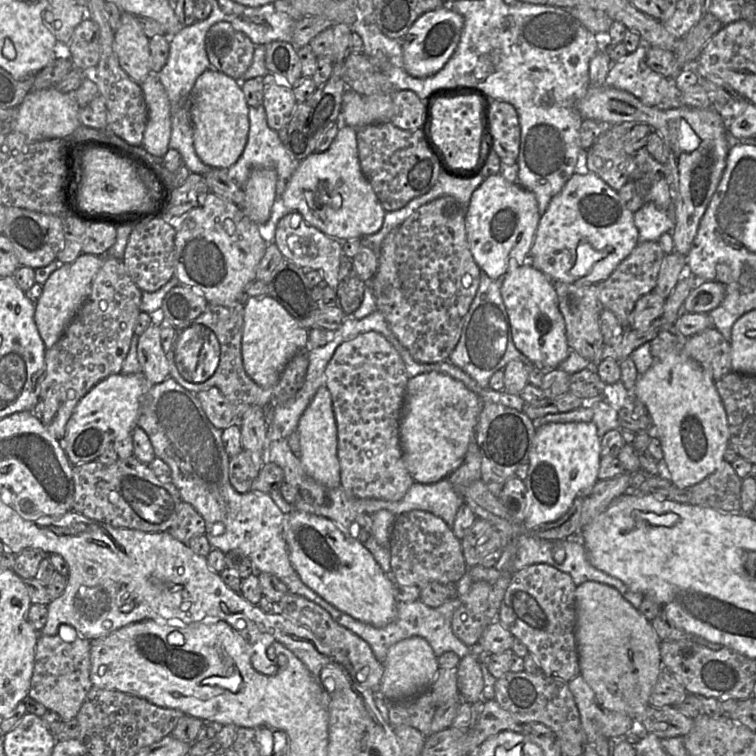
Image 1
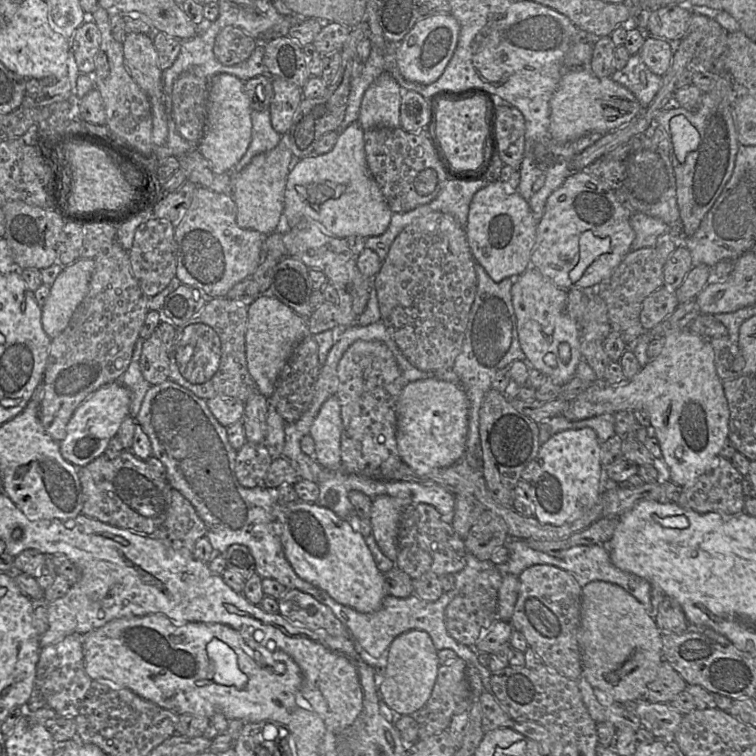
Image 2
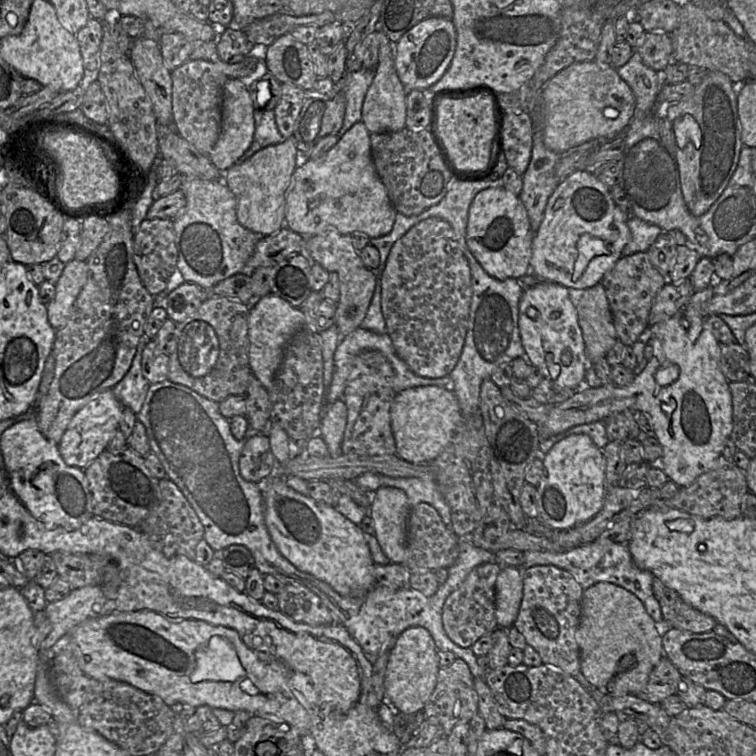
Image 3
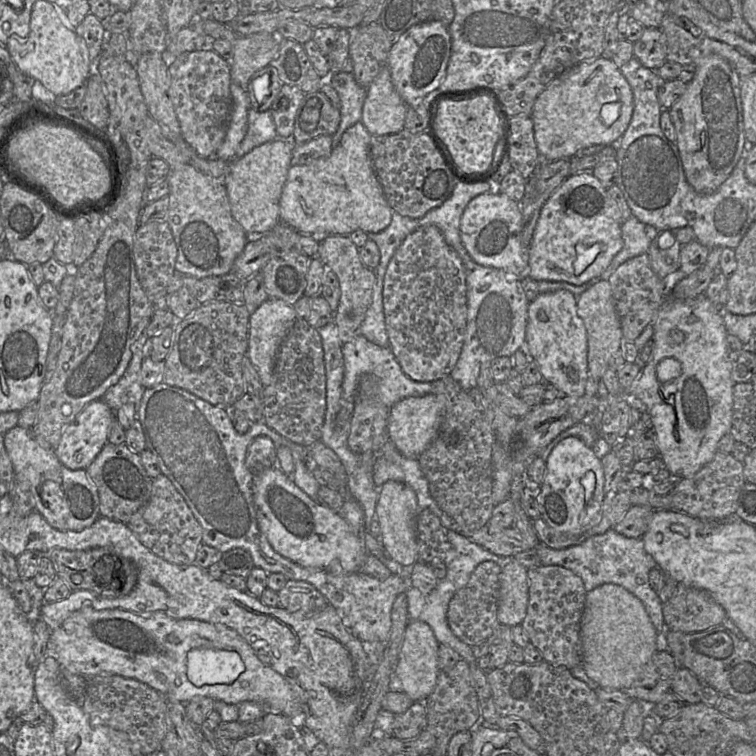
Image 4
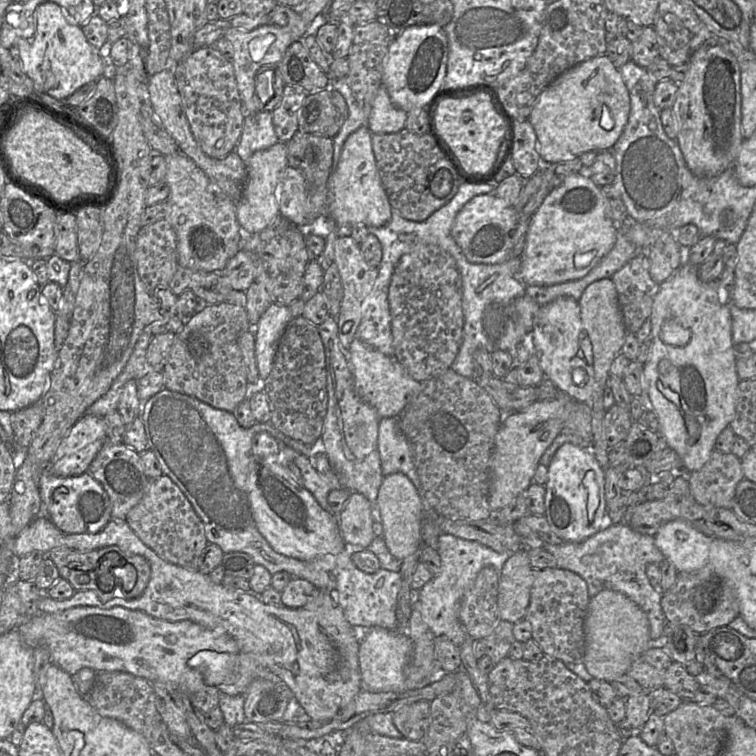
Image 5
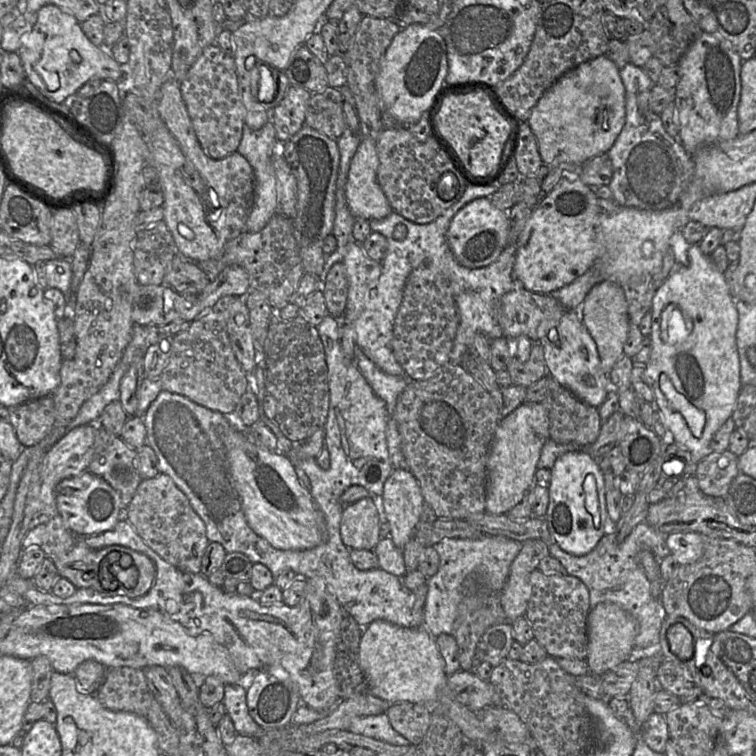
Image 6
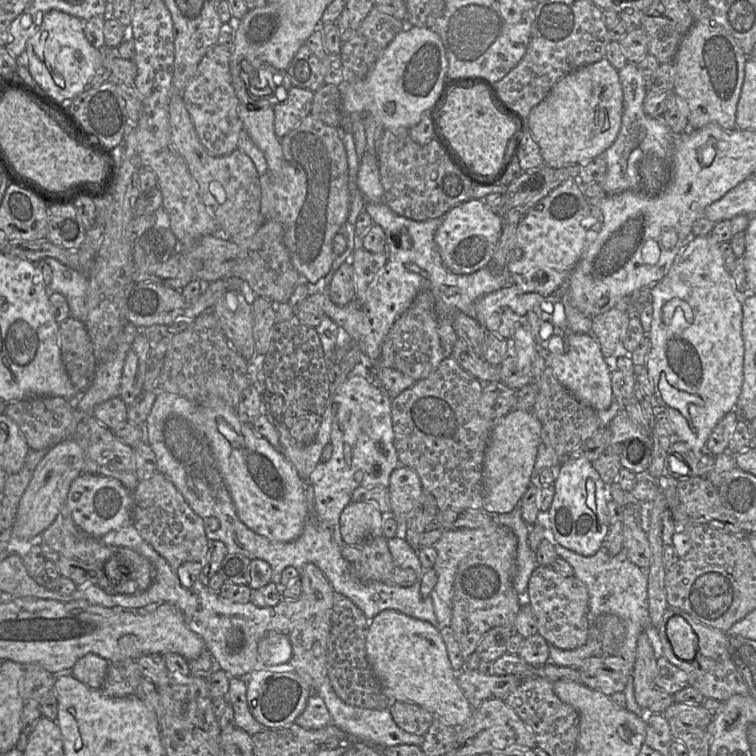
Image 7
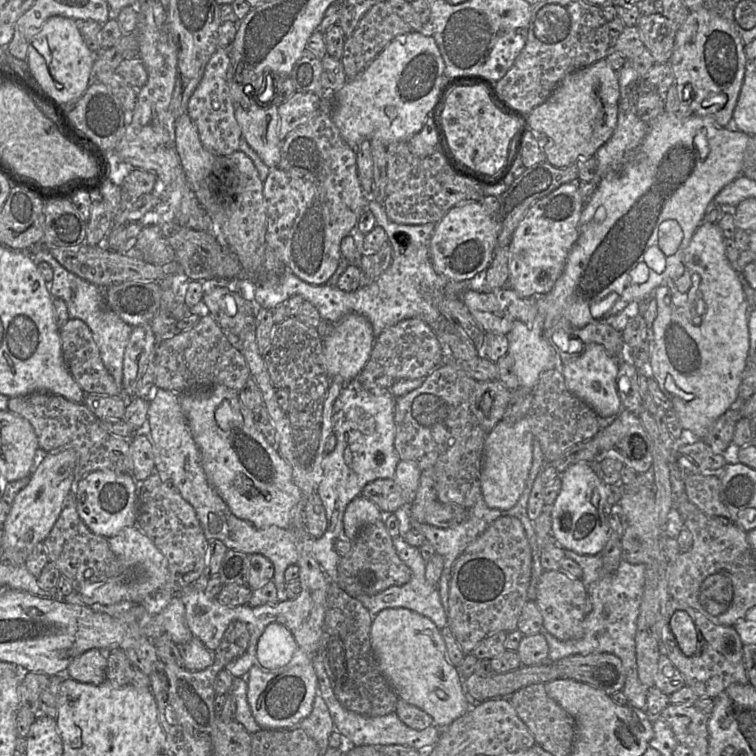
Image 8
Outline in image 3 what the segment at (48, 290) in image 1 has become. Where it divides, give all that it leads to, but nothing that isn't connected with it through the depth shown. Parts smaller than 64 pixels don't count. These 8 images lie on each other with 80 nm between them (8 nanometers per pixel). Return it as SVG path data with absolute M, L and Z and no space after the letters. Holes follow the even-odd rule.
M73 259L65 264L55 283L55 297L46 307L48 321L55 330L66 325L73 305L86 283L87 272L86 261Z

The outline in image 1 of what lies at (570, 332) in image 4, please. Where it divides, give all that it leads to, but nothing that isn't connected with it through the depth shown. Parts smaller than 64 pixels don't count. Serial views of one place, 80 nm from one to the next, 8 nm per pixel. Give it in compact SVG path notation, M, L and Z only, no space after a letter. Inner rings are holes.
M511 259L509 269L504 275L501 285L501 296L508 314L515 347L529 360L536 363L536 367L546 367L551 370L569 356L570 348L567 343L565 320L558 307L558 298L553 281L533 265L521 265Z

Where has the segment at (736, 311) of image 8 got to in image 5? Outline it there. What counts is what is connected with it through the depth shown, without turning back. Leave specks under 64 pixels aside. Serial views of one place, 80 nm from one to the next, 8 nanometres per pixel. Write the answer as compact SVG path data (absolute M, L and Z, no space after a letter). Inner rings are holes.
M681 264L674 273L660 284L656 294L651 321L651 337L653 345L647 361L643 364L642 390L640 397L643 404L649 405L659 420L659 435L665 446L673 449L681 458L683 468L692 473L703 467L715 450L715 442L724 428L730 425L736 412L737 387L741 381L736 370L735 347L732 339L732 317L728 306L729 293L719 280L703 282L698 277L698 266ZM668 319L676 319L682 327L690 331L689 342L680 347L665 344L661 338L663 323ZM668 360L671 366L668 373L660 374L660 361Z

